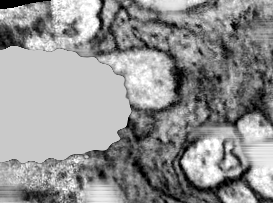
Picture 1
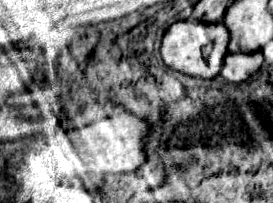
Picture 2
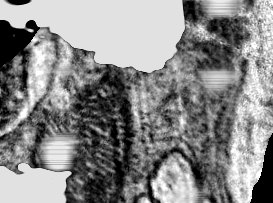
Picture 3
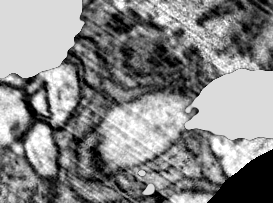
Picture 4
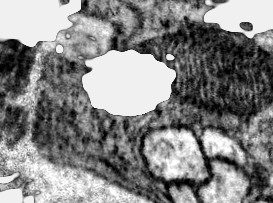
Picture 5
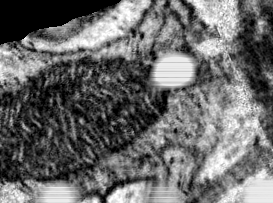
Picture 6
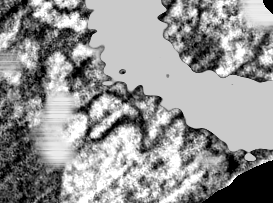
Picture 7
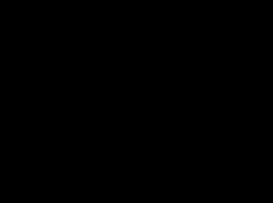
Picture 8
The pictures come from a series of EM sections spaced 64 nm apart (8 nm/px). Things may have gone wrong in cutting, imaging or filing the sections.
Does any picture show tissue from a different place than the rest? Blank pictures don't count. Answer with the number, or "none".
7

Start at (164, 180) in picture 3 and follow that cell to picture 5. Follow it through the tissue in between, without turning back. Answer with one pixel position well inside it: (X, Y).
(173, 153)

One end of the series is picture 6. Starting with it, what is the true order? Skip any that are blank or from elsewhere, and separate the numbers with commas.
6, 3, 5, 2, 1, 4

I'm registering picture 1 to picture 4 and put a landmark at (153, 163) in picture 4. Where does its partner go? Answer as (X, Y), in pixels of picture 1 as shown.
(166, 40)

